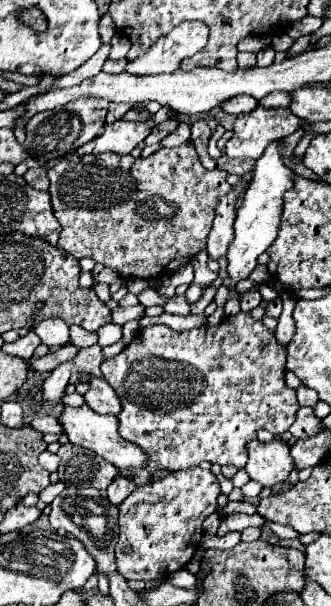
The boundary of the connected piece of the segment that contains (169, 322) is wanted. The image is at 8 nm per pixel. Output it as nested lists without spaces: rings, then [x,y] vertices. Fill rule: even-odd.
[[[164,312],[164,314],[158,316],[158,318],[148,318],[148,316],[144,316],[144,318],[140,320],[141,329],[150,326],[150,324],[166,324],[166,326],[170,326],[172,330],[182,332],[182,330],[192,330],[192,328],[204,326],[204,324],[206,324],[206,316],[204,316],[204,314],[200,314],[200,316],[194,316],[194,314],[188,314],[188,316],[172,316],[172,314],[166,314],[166,312]]]

